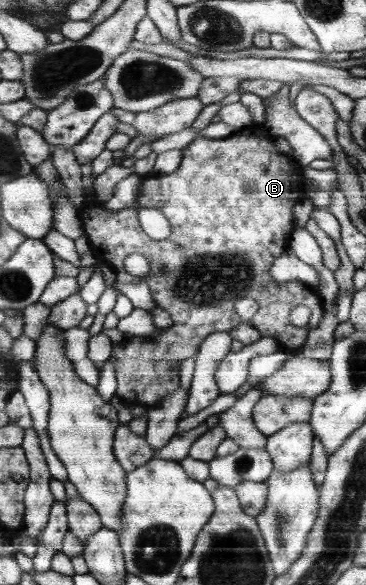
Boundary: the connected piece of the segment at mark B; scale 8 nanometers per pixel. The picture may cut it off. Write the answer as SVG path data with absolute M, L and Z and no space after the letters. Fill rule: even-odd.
M252 124L248 127L242 127L233 133L231 136L224 138L196 138L194 139L186 148L182 149L182 160L180 166L170 174L163 175L146 175L145 179L140 182L140 190L138 190L138 196L136 196L136 202L133 203L131 207L123 208L119 210L118 213L108 213L106 209L102 210L102 208L96 208L96 210L92 210L92 205L90 202L87 202L86 205L80 210L80 219L83 222L83 229L87 239L89 240L91 246L91 253L94 255L94 258L98 262L104 262L105 264L110 265L116 274L116 280L121 283L132 283L136 284L137 282L147 282L149 289L151 290L152 298L156 304L156 306L162 308L162 310L166 310L168 314L170 314L173 324L168 329L158 330L158 333L152 335L151 337L156 337L156 340L138 340L138 336L132 336L127 338L123 342L119 342L116 345L113 345L113 363L115 368L115 377L117 380L117 391L115 394L122 398L123 400L132 400L132 402L142 402L142 404L154 404L154 402L160 402L162 400L162 394L172 394L178 390L178 370L174 372L174 370L170 370L170 366L162 366L162 368L158 368L158 366L148 366L150 362L158 362L158 360L186 360L186 358L195 357L199 352L199 349L202 347L202 342L216 332L228 332L230 333L236 326L240 326L242 324L241 317L235 311L234 305L237 300L241 298L253 298L258 303L258 310L255 312L254 316L249 319L248 324L255 328L260 333L262 337L275 338L282 349L290 351L291 348L298 348L298 346L302 347L302 344L306 342L306 336L308 336L310 330L314 330L314 328L318 327L320 320L322 320L322 314L324 314L324 310L322 310L322 304L320 304L320 298L316 296L316 294L312 294L312 292L308 292L308 288L306 288L306 284L300 281L290 281L287 283L279 283L275 280L275 278L271 275L271 266L275 264L275 260L282 256L282 253L289 247L288 246L288 234L292 232L292 226L294 226L294 217L293 217L293 206L296 206L298 203L302 203L307 199L308 192L308 183L304 178L304 166L296 165L294 166L294 162L290 160L290 156L286 158L286 156L282 156L282 153L278 154L276 152L276 148L274 148L274 144L272 144L272 138L270 138L270 134L262 128L263 124ZM145 212L152 212L157 217L167 220L171 224L171 233L170 236L167 236L165 239L158 240L150 238L144 231L141 225L139 224L140 216ZM131 254L142 254L148 259L150 262L150 270L148 274L145 274L143 277L132 276L125 272L124 259L128 258ZM299 304L303 304L307 306L311 310L311 315L309 318L308 325L306 327L296 327L290 324L289 316L290 311ZM162 374L162 382L170 382L170 384L156 384L156 378Z

